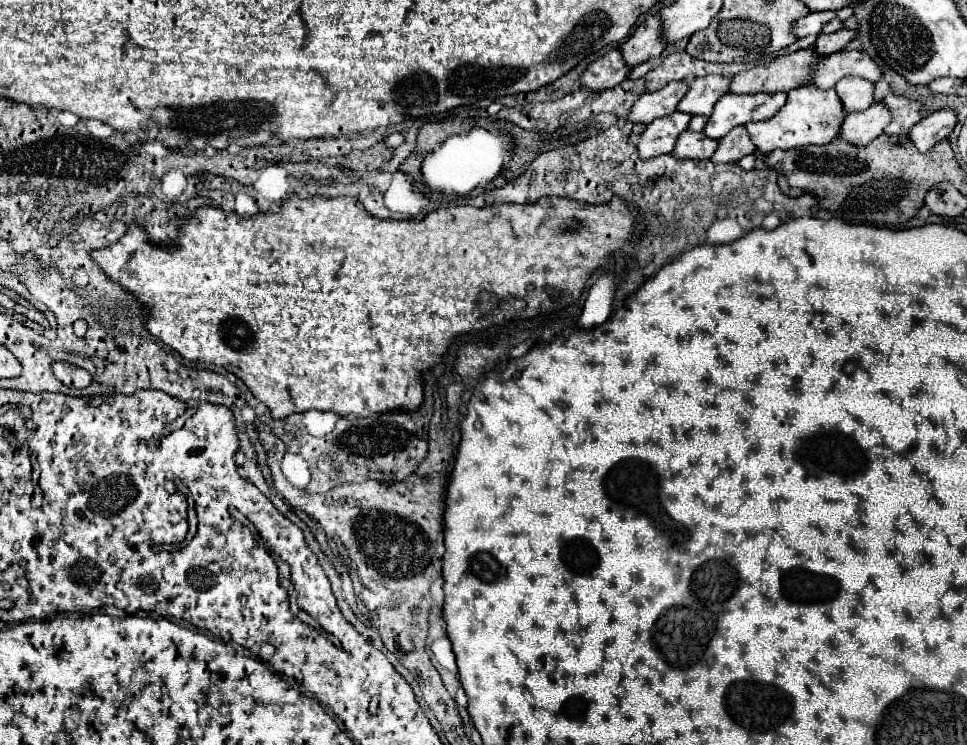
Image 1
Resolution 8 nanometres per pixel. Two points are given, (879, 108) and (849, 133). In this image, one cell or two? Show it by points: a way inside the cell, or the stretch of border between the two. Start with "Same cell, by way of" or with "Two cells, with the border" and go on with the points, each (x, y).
Same cell, by way of (871, 126)

